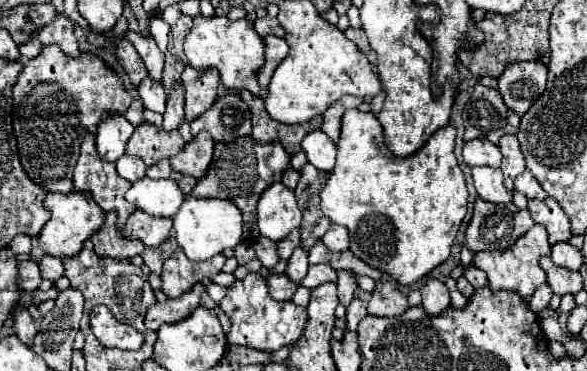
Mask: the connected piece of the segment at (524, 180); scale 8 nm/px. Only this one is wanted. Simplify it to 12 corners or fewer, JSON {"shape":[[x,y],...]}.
{"shape":[[529,170],[515,180],[515,190],[527,198],[547,196]]}

